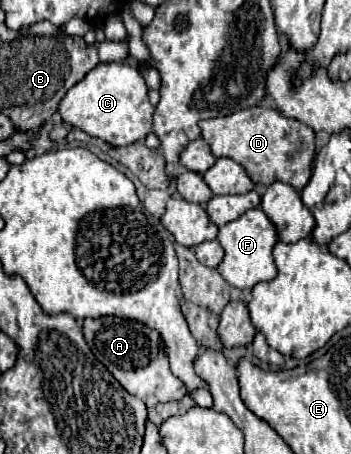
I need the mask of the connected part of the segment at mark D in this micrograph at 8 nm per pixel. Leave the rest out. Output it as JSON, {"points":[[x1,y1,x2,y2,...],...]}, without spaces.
{"points":[[256,105,256,107,242,109,242,111,236,111,232,115,226,115,226,117,204,119,204,121,200,121,200,129,202,129,202,137,210,145,214,157,230,157,230,159,234,159,236,163,240,163,248,171,248,175,252,177,254,183,272,185,274,181,282,181,282,183,288,183,294,189,302,191,306,187,306,183,310,181,312,163,314,163,314,155,316,155,314,131,308,125,304,125,304,123,300,123,296,119,282,117,272,107]]}

